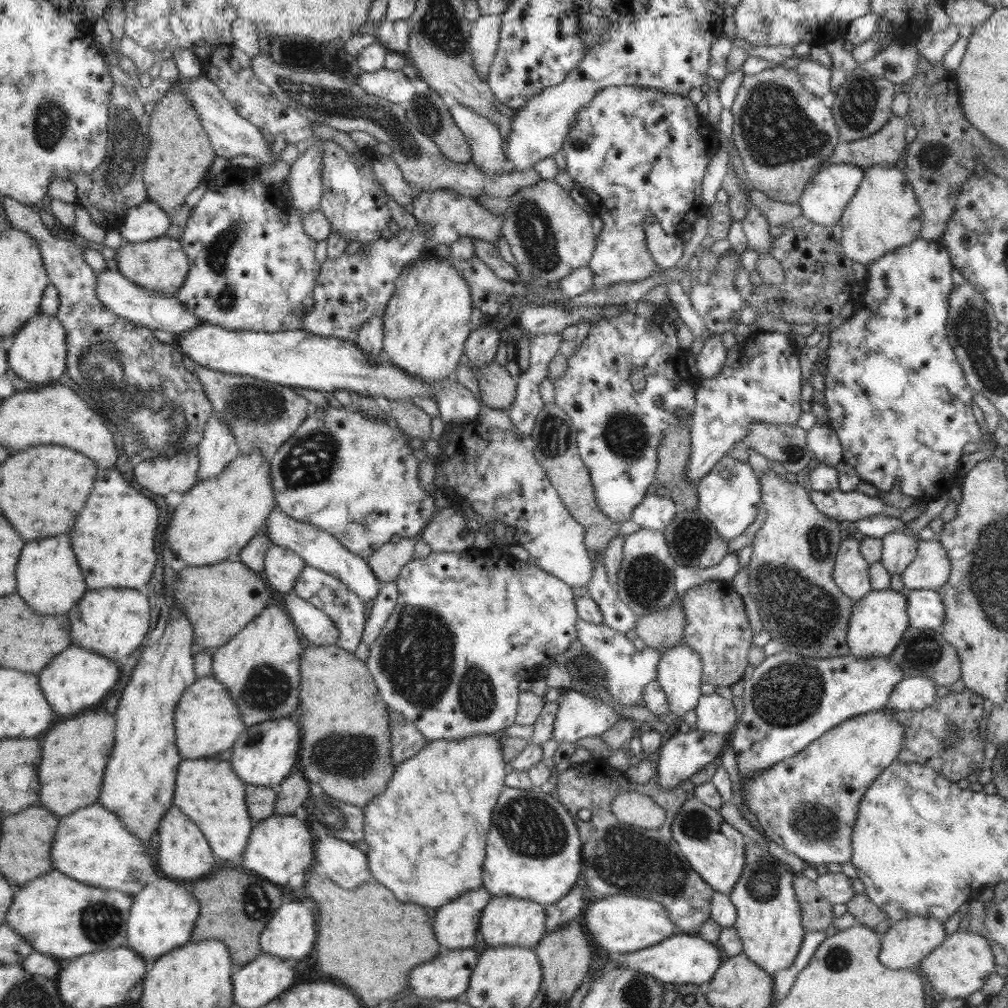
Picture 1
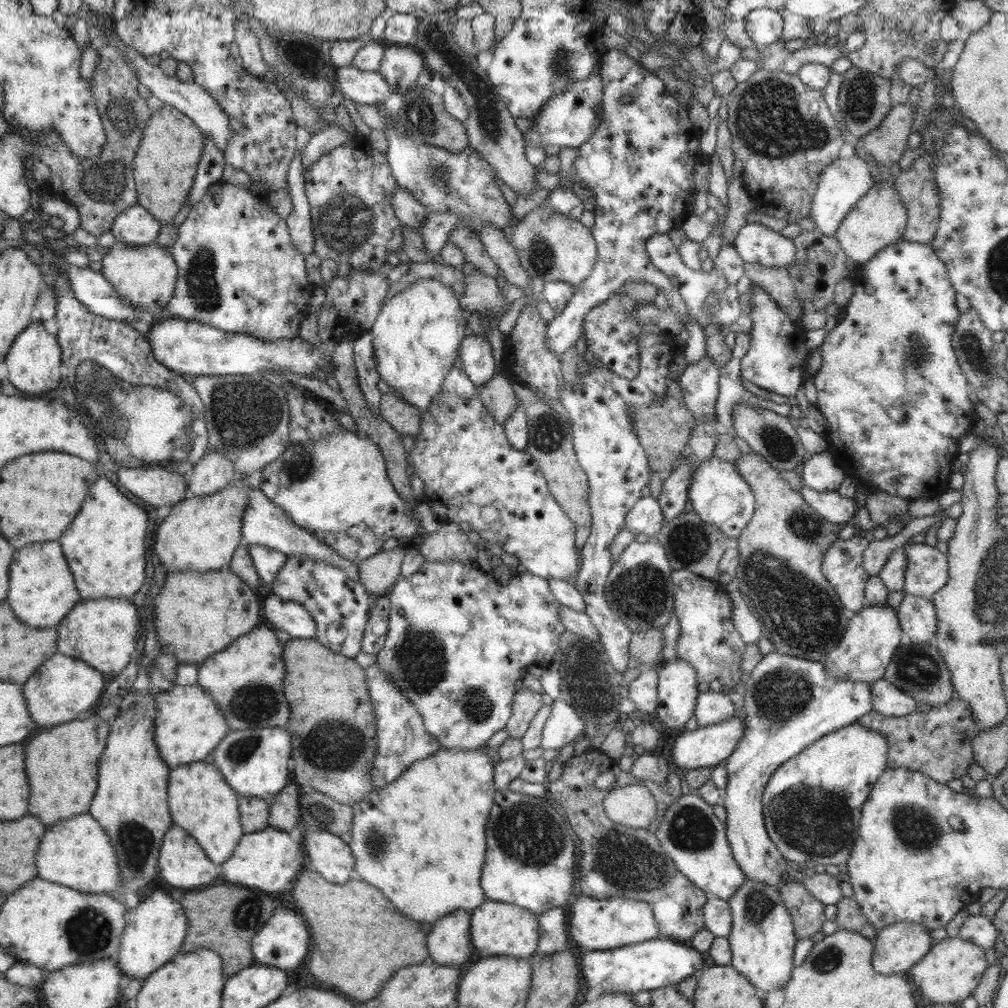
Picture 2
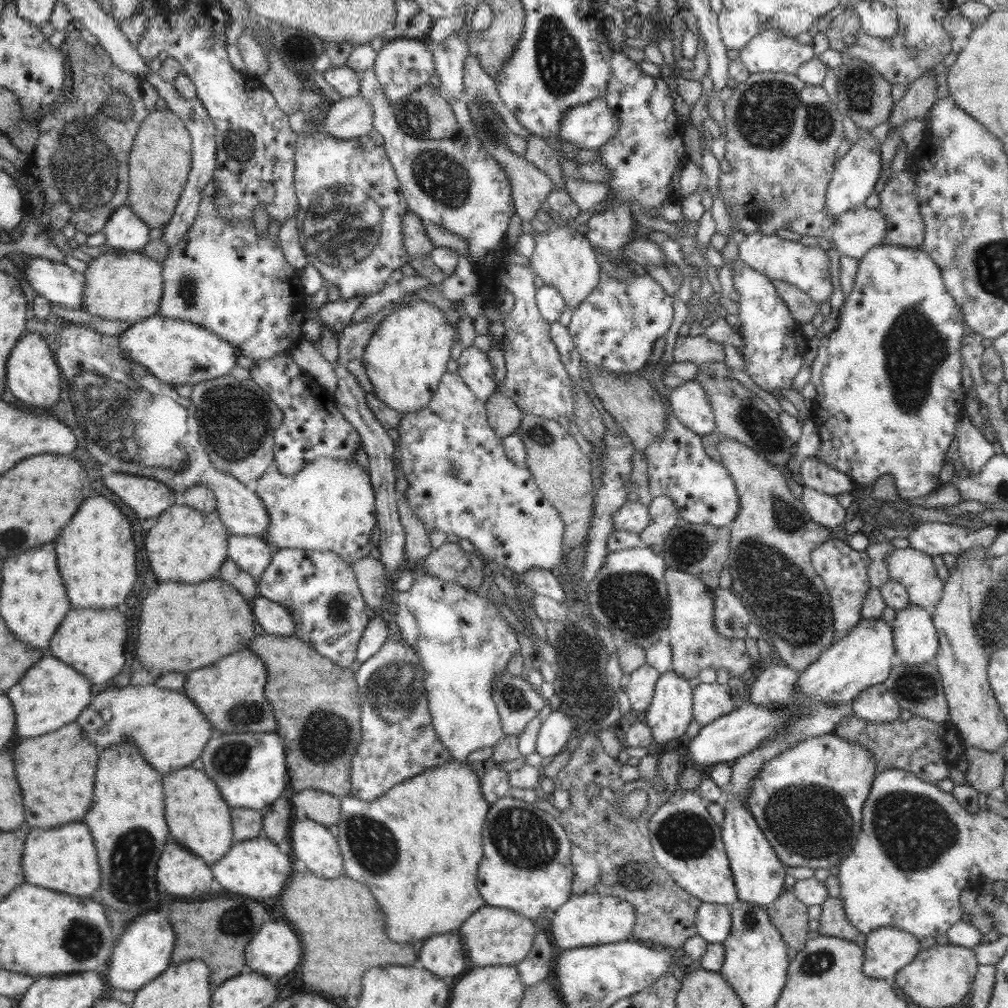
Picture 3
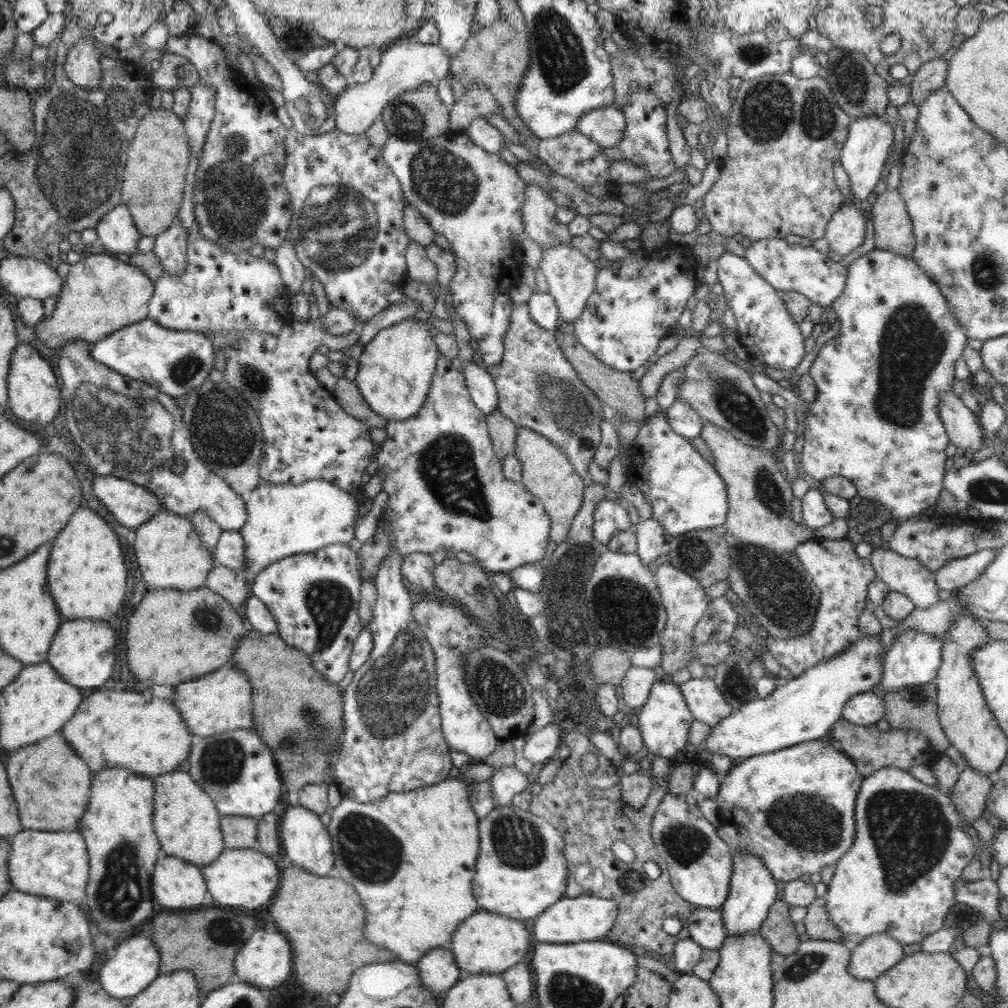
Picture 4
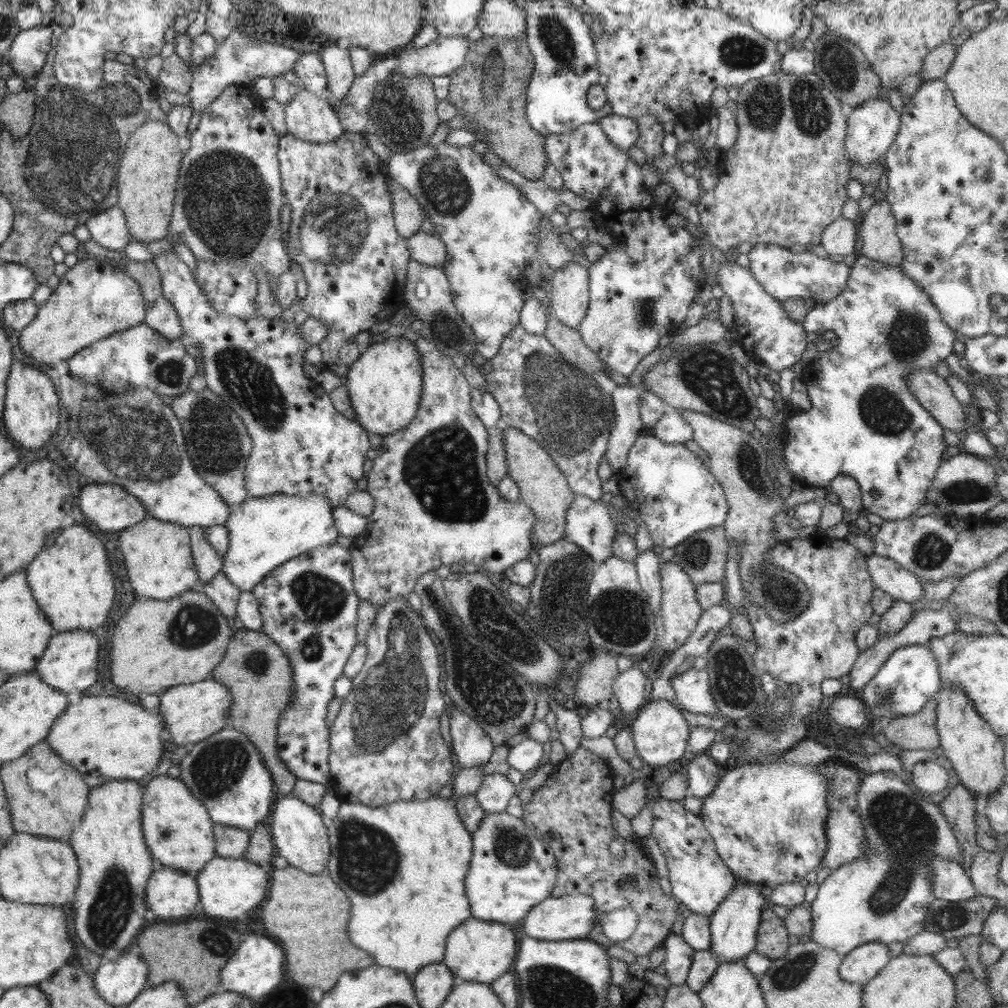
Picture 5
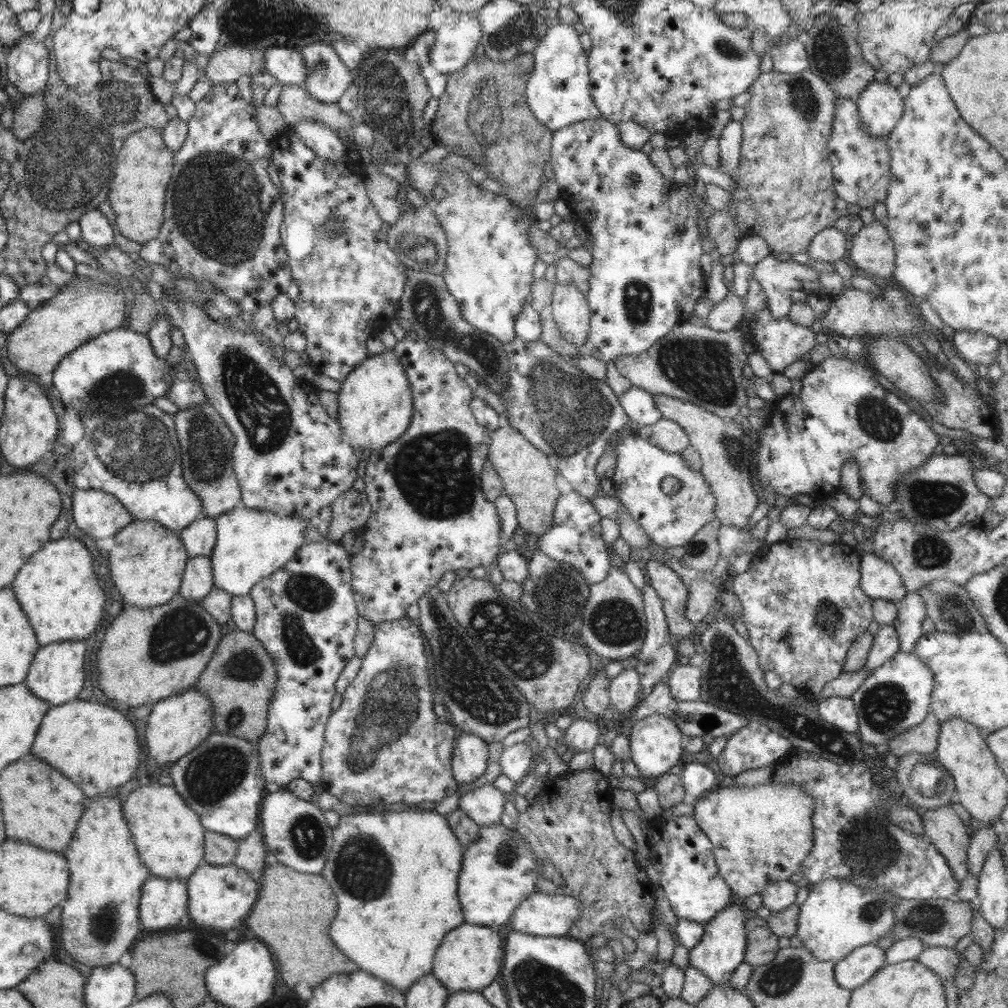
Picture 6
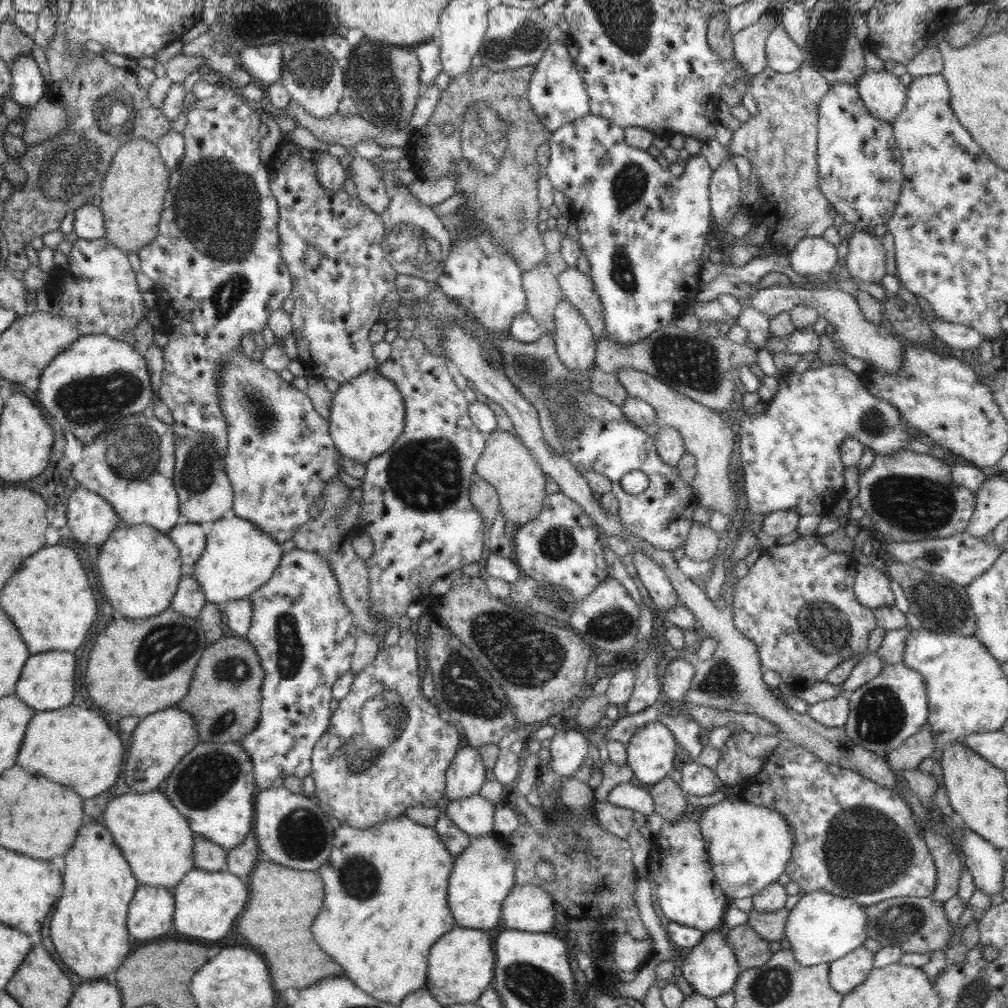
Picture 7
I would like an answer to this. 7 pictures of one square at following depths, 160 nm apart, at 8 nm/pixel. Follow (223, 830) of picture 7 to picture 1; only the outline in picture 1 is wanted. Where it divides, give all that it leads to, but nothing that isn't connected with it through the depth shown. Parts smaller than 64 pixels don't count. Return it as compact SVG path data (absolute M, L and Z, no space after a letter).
M290 717L265 720L244 729L239 739L232 745L232 757L229 763L238 778L245 784L278 789L286 777L292 774L294 768L297 767L300 741L300 727Z

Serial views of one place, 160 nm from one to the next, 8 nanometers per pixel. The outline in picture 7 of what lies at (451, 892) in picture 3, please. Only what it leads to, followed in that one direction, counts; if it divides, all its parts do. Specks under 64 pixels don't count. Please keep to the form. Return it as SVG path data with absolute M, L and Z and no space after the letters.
M405 814L394 820L379 822L376 826L368 828L368 830L356 830L356 828L342 824L334 829L334 832L333 847L330 851L329 860L317 870L324 885L324 908L322 908L322 912L318 912L318 916L314 918L314 924L312 924L314 940L318 942L318 946L334 962L338 962L344 968L344 977L346 979L350 978L352 983L362 989L366 995L370 995L372 999L379 1000L380 1002L399 1006L406 996L427 985L427 962L430 947L443 934L450 932L455 926L454 917L447 901L449 876L454 866L455 857L448 852L446 845L442 842L441 837L438 836L434 827L430 828L424 824L416 824Z

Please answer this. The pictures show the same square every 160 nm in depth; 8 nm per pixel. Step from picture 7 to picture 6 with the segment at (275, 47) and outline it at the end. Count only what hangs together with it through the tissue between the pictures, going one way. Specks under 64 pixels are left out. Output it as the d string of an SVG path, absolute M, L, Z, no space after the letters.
M268 48L264 51L264 71L283 85L303 86L308 78L304 58L290 48Z

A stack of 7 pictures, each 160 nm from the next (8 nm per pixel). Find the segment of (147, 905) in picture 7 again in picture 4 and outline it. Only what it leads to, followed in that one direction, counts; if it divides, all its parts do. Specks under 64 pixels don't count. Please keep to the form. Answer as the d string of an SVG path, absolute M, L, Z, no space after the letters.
M173 856L162 857L156 863L151 876L151 893L158 910L166 912L187 911L190 908L196 910L196 908L216 905L212 895L208 892L200 867Z

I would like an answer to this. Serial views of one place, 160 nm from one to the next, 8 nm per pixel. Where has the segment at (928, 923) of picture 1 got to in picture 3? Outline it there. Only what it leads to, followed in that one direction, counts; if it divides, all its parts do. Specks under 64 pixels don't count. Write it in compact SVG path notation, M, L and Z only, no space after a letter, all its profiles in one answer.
M882 927L870 931L866 935L866 942L863 944L864 966L862 973L874 979L883 979L884 981L893 980L898 972L914 961L920 952L920 940L909 932L900 928Z

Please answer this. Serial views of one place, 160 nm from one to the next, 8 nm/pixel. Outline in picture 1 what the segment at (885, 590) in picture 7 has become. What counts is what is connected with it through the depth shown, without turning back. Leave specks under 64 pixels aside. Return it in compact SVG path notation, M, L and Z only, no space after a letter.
M936 538L920 540L914 561L901 574L906 590L938 590L949 579L951 563Z

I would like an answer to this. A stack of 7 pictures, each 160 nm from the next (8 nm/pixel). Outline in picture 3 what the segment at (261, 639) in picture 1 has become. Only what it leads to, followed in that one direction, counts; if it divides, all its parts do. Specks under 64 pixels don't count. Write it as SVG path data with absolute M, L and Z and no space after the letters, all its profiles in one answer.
M246 646L217 663L187 673L182 692L198 705L216 733L272 733L277 730L277 722L264 694L266 681L267 670L263 660Z

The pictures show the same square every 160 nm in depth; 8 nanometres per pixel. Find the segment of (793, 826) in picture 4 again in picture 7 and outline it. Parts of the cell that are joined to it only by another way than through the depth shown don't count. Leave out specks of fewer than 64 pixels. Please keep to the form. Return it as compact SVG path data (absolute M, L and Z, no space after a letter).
M731 794L718 804L704 808L698 822L705 840L712 872L722 892L731 901L736 898L753 897L769 884L777 882L780 875L786 870L794 841L790 823L781 812L776 812L773 808L766 808L761 804L752 804L748 800L740 798L737 794Z

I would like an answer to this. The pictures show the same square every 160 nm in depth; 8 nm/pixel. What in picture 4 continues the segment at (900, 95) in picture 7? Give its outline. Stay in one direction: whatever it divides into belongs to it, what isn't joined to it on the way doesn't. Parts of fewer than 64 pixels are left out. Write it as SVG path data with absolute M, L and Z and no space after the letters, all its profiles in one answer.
M878 115L861 116L850 123L849 134L840 152L839 160L849 176L852 198L856 200L852 204L858 206L863 200L867 200L874 186L883 178L882 170L890 152L890 145L895 140L893 132L890 123Z

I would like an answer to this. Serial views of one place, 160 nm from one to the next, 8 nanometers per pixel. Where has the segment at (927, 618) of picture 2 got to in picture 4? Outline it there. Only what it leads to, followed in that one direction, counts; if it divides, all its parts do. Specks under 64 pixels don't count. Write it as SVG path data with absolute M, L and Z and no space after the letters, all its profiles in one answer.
M906 629L891 644L883 658L883 673L880 686L886 692L897 692L909 686L928 684L936 678L936 673L941 665L942 642L936 636L930 636L925 632Z

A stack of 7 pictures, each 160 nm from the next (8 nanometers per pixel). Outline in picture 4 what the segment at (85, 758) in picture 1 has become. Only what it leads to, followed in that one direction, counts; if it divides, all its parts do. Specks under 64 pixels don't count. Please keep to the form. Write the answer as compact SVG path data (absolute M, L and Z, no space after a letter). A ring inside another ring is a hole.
M61 731L9 754L5 769L18 804L22 828L42 832L77 830L89 803L90 770L74 753ZM42 770L46 770L46 774L40 774Z

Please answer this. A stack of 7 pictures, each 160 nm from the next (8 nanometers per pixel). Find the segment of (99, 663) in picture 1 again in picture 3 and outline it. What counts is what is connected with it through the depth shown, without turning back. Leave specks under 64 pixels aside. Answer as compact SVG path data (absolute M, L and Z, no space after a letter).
M49 655L43 656L6 692L14 707L16 736L34 738L74 722L94 697L91 686L91 682L68 663Z

